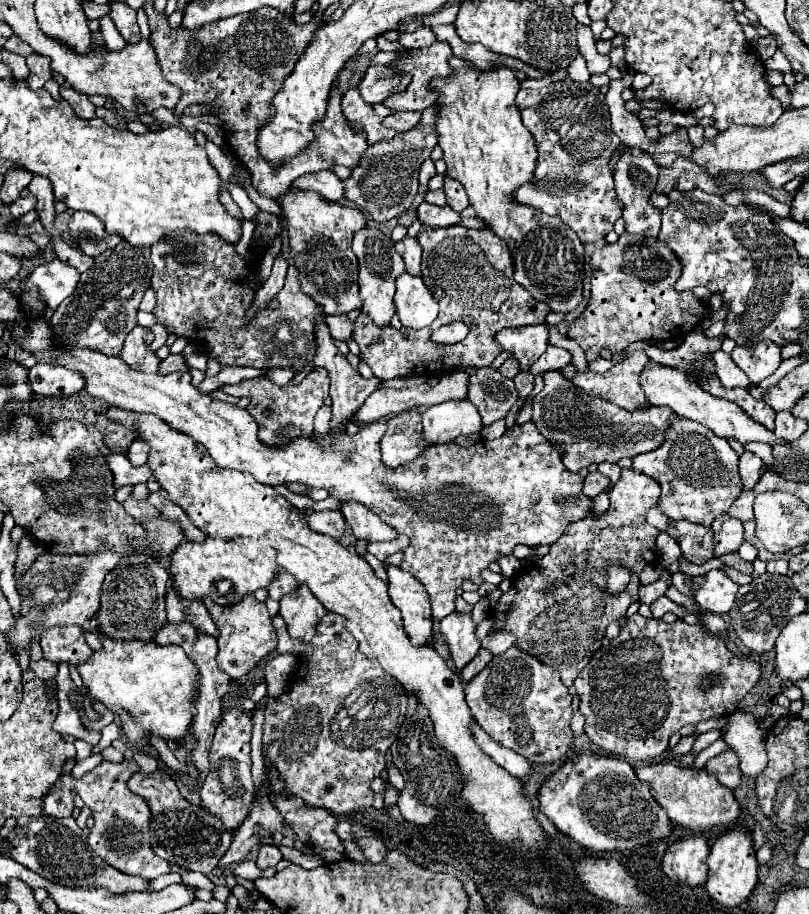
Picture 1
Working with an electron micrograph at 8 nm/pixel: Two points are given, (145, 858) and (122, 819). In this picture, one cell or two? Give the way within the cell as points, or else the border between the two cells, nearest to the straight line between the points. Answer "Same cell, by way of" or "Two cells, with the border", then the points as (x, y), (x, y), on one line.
Same cell, by way of (123, 847)

